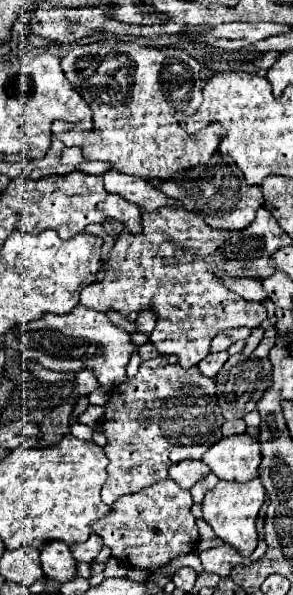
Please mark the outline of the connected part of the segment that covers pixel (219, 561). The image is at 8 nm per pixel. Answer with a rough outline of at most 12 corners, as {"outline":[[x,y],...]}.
{"outline":[[266,543],[248,557],[232,545],[212,547],[200,557],[206,573],[226,577],[234,565],[260,559]]}

